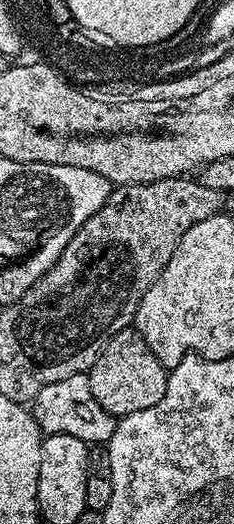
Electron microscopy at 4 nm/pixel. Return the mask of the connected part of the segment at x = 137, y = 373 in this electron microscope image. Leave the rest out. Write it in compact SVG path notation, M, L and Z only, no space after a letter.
M126 329L115 333L107 345L95 357L95 361L87 372L91 381L91 393L95 393L95 401L107 409L115 417L139 413L139 409L151 409L163 401L163 393L167 393L169 371L147 349L147 341L136 329Z

